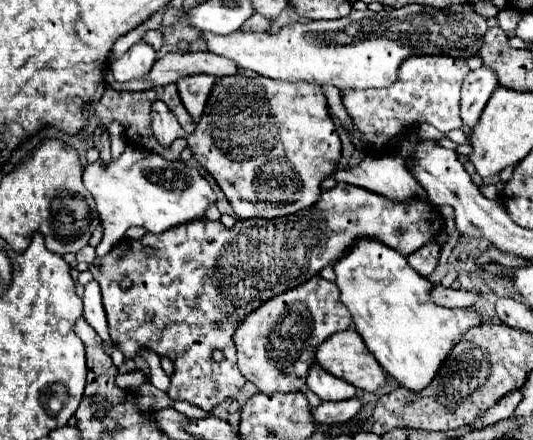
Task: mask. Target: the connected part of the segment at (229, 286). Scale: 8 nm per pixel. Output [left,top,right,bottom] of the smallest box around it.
[89,182,441,412]

